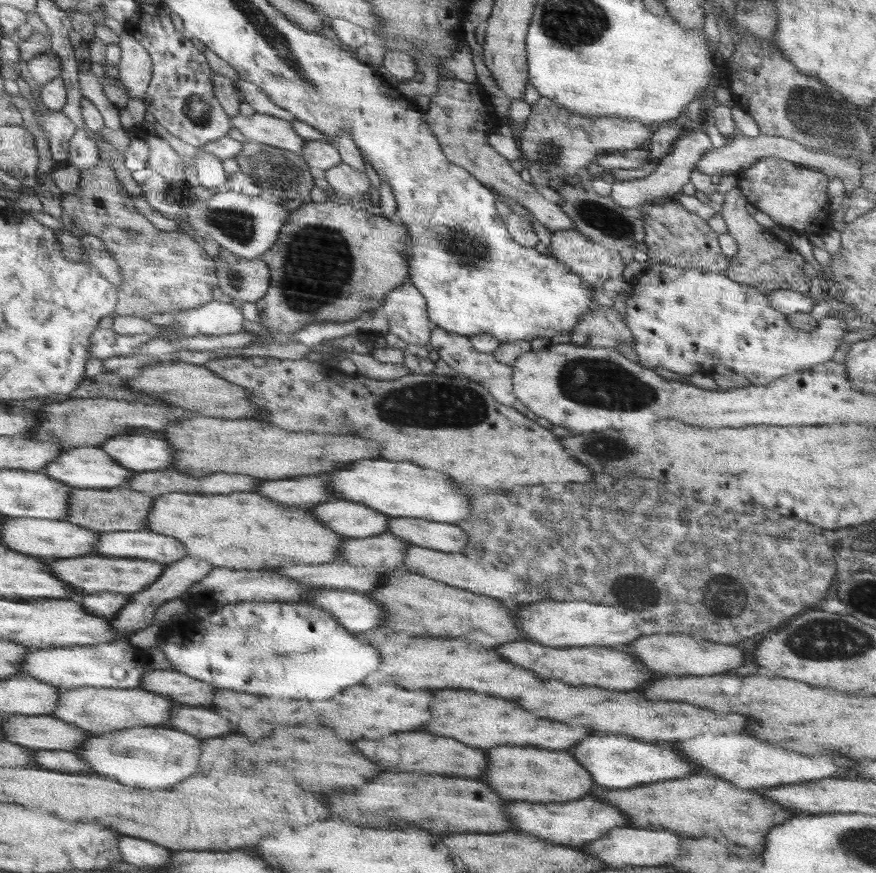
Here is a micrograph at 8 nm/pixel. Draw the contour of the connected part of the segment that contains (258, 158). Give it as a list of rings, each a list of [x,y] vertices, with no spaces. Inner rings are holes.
[[[254,141],[242,142],[242,150],[234,156],[242,173],[254,177],[256,183],[262,187],[266,198],[280,198],[284,200],[305,198],[310,196],[314,188],[314,179],[310,174],[309,165],[301,155],[281,148]]]

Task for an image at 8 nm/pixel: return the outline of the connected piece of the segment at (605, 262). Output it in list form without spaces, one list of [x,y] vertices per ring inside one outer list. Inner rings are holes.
[[[574,229],[553,231],[551,250],[554,258],[594,289],[601,289],[610,278],[621,278],[626,266],[618,251],[604,248]]]

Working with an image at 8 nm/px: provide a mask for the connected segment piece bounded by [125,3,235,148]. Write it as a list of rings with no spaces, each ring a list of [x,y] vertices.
[[[140,3],[137,14],[125,25],[126,32],[138,38],[155,62],[155,76],[144,101],[156,121],[197,148],[228,137],[235,126],[216,94],[215,73],[206,54],[156,6]]]

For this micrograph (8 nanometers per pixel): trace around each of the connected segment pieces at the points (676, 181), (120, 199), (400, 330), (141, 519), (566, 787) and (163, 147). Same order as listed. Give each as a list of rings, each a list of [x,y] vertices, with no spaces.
[[[696,128],[690,134],[684,134],[682,138],[678,139],[672,154],[669,154],[664,160],[660,160],[658,167],[651,175],[640,179],[614,181],[611,183],[612,192],[611,198],[617,202],[620,208],[636,207],[646,203],[646,201],[660,200],[661,197],[666,196],[669,199],[674,199],[682,191],[682,186],[689,182],[689,178],[694,170],[696,160],[700,160],[702,154],[706,154],[712,149],[710,137],[702,128]]]
[[[102,162],[94,168],[82,170],[80,190],[66,194],[63,199],[63,207],[73,222],[86,232],[96,235],[108,245],[108,249],[115,255],[118,264],[124,271],[124,284],[120,284],[120,304],[118,304],[118,316],[136,315],[144,317],[152,313],[178,314],[184,309],[200,307],[214,301],[214,289],[220,288],[218,278],[218,266],[203,248],[203,244],[182,230],[170,232],[158,228],[142,211],[138,209],[133,196],[125,189],[116,170],[110,162]]]
[[[407,281],[385,296],[382,312],[388,318],[388,330],[406,343],[425,346],[430,340],[432,322],[422,293]]]
[[[130,487],[114,489],[83,489],[74,488],[70,500],[70,515],[67,521],[78,523],[80,526],[94,526],[94,530],[101,532],[118,532],[122,530],[144,530],[148,528],[151,513],[156,504],[156,499],[145,492]]]
[[[500,746],[500,748],[492,748],[490,750],[490,774],[486,774],[484,778],[490,778],[488,785],[494,790],[502,790],[498,795],[504,796],[504,799],[512,801],[528,801],[531,803],[551,803],[566,801],[575,801],[581,797],[591,794],[596,787],[594,778],[590,775],[586,766],[578,764],[574,760],[574,756],[570,756],[568,752],[562,750],[546,750],[546,748],[520,748],[520,746]]]
[[[150,133],[144,136],[144,140],[150,146],[150,163],[148,167],[156,170],[166,178],[168,184],[182,184],[186,182],[186,160],[174,150],[172,144],[166,138],[152,136]]]

